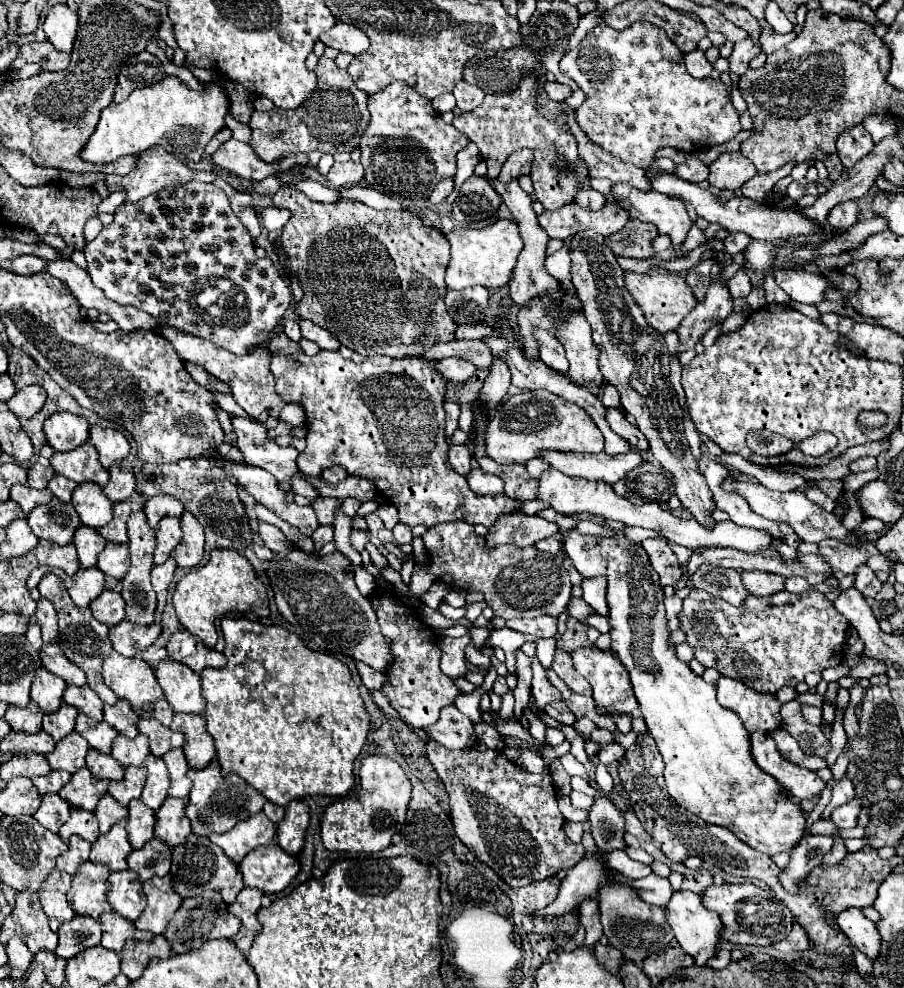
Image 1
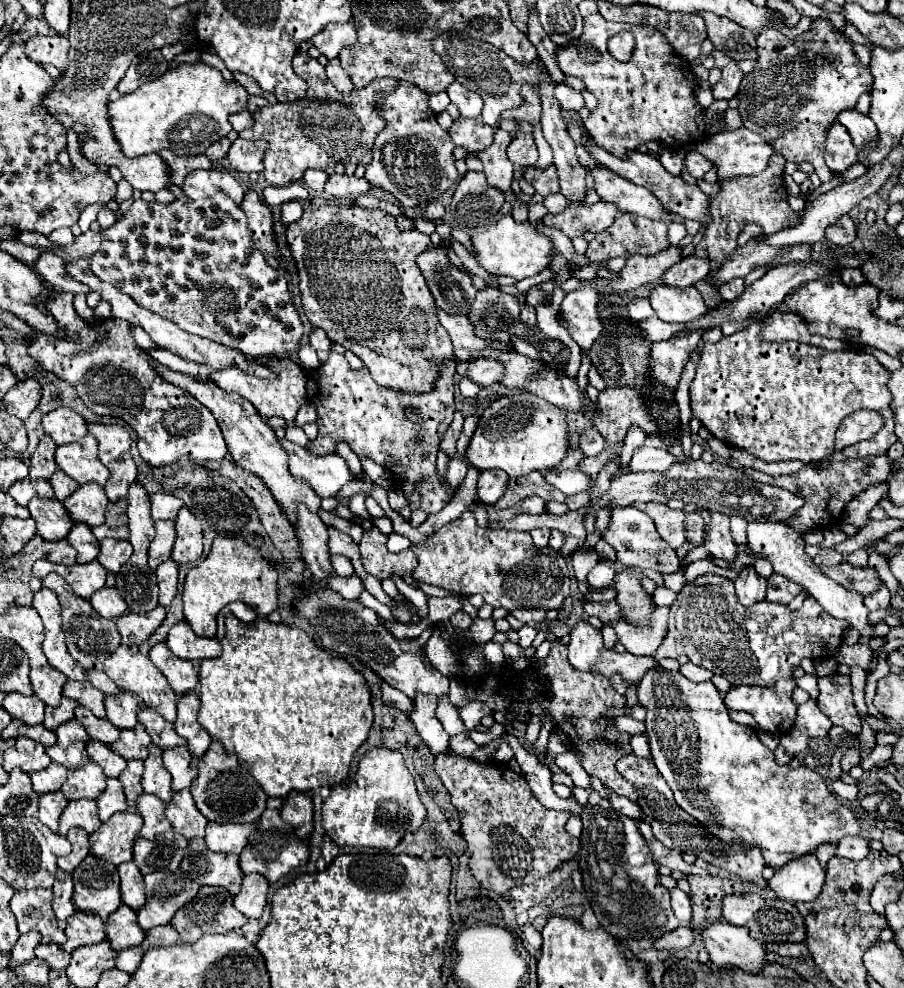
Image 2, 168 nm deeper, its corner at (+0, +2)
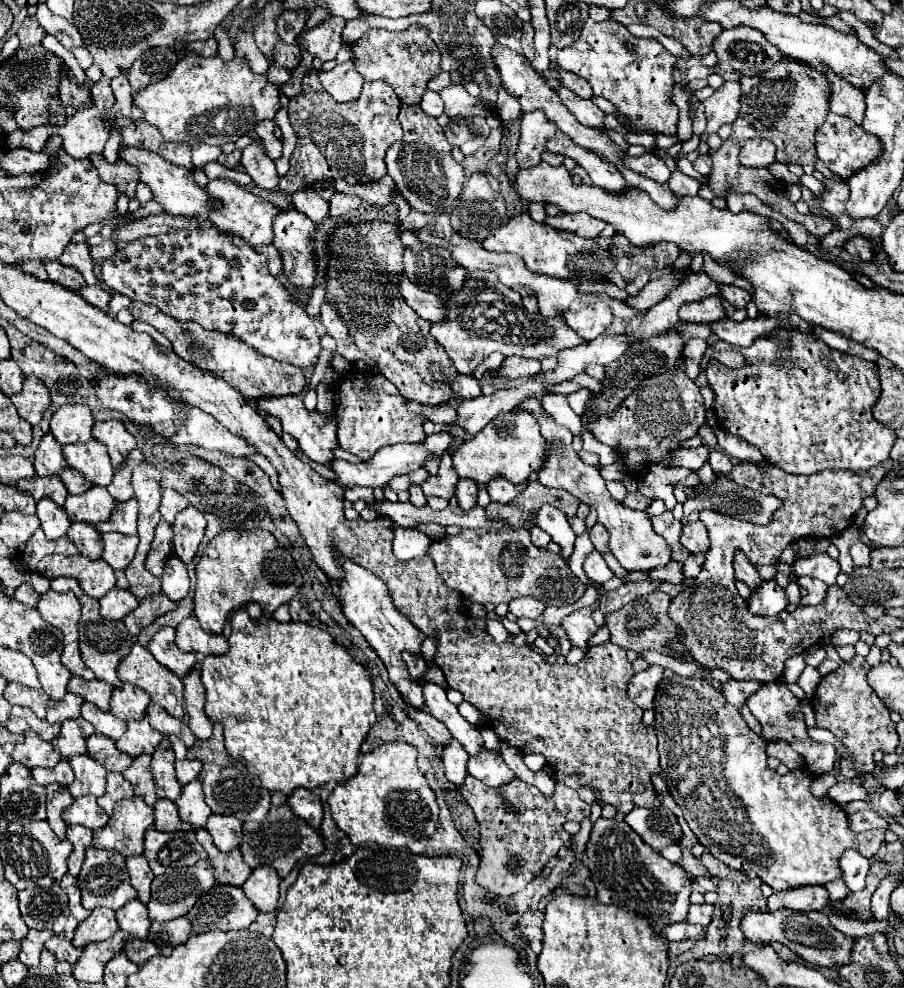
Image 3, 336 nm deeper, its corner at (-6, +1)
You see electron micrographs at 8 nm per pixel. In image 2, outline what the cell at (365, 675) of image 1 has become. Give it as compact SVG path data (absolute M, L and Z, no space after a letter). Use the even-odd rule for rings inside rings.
M382 684L382 698L386 704L402 710L404 714L412 714L414 712L414 702L408 700L408 696L404 696L400 690L392 688L390 684Z

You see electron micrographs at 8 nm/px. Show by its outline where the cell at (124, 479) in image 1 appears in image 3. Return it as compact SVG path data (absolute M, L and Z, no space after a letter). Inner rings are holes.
M134 449L126 461L122 461L122 465L116 467L114 471L114 481L108 485L108 491L112 493L112 497L116 501L128 501L132 497L132 485L130 485L130 477L136 465L142 463L142 453L138 449Z

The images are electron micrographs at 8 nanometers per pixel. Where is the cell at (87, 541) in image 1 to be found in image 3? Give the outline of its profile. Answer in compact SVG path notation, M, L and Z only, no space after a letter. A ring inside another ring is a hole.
M72 523L68 529L70 541L78 547L80 555L88 559L100 559L102 555L102 535L86 523Z

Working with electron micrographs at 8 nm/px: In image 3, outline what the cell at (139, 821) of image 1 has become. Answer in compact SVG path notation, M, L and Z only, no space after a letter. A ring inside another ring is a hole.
M156 799L156 803L154 803L154 829L158 829L158 831L188 831L194 827L180 821L176 803L166 801L166 799Z

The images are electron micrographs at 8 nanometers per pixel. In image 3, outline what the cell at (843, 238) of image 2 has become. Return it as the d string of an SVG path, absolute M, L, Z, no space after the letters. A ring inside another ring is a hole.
M850 237L846 243L844 243L844 249L854 255L854 257L860 257L862 261L872 261L874 253L872 253L872 245L864 239L864 237Z

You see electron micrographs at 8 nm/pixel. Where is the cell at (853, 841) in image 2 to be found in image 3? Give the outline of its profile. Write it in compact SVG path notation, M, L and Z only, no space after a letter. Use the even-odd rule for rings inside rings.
M850 849L840 857L842 881L850 887L850 891L864 889L868 867L870 867L870 859L862 857L856 849Z

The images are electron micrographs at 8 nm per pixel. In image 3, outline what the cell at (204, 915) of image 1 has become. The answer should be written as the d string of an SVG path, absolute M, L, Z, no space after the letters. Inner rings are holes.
M216 885L202 895L196 905L186 913L192 923L192 933L204 933L212 929L238 931L248 929L256 921L258 909L250 905L240 887Z

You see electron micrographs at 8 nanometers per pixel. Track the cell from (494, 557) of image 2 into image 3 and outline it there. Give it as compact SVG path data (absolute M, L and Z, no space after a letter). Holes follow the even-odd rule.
M462 529L456 537L446 535L440 541L432 541L428 555L450 589L458 591L464 599L482 605L510 603L518 597L536 597L546 605L560 607L578 601L586 591L582 581L570 571L566 559L532 545L528 529Z

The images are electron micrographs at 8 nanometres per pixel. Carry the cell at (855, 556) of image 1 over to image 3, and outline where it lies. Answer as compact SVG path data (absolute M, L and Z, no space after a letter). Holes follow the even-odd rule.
M828 553L812 555L812 557L806 557L806 559L796 559L792 569L798 577L800 575L810 575L810 577L816 577L816 579L824 581L826 585L834 585L836 577L840 573L838 561L832 559Z

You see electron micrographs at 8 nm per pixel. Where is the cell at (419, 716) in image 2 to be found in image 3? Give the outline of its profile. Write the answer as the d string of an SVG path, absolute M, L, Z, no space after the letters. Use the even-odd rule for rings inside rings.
M450 739L450 745L444 745L442 751L442 763L448 781L452 781L454 785L462 785L464 777L468 775L466 761L468 761L468 753L462 749L462 745L458 745L458 741Z

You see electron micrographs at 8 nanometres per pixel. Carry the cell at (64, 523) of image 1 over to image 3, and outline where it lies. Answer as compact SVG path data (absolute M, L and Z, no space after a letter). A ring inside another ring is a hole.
M42 497L38 501L36 515L38 515L40 523L42 523L42 531L46 533L46 537L58 539L58 537L66 535L66 531L70 527L70 519L68 519L68 513L64 511L64 507L56 505L48 497Z

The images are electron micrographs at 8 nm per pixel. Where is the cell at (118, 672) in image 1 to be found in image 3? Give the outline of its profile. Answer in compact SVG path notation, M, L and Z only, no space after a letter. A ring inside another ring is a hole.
M138 641L132 645L130 655L120 661L118 677L126 683L144 689L150 695L150 699L156 705L162 705L172 717L182 717L184 685L180 677L170 673L170 669L162 667L152 657L152 653Z

